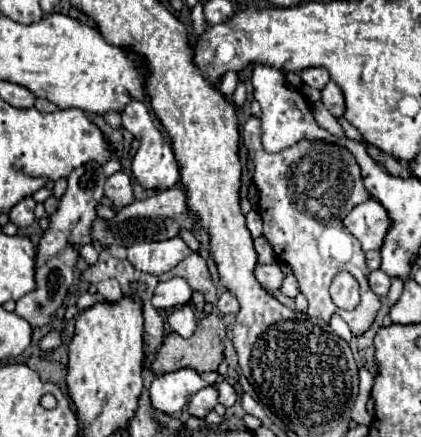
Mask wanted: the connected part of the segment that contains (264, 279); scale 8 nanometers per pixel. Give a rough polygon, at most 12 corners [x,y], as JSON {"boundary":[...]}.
{"boundary":[[277,263],[257,265],[257,281],[277,291],[285,277]]}

